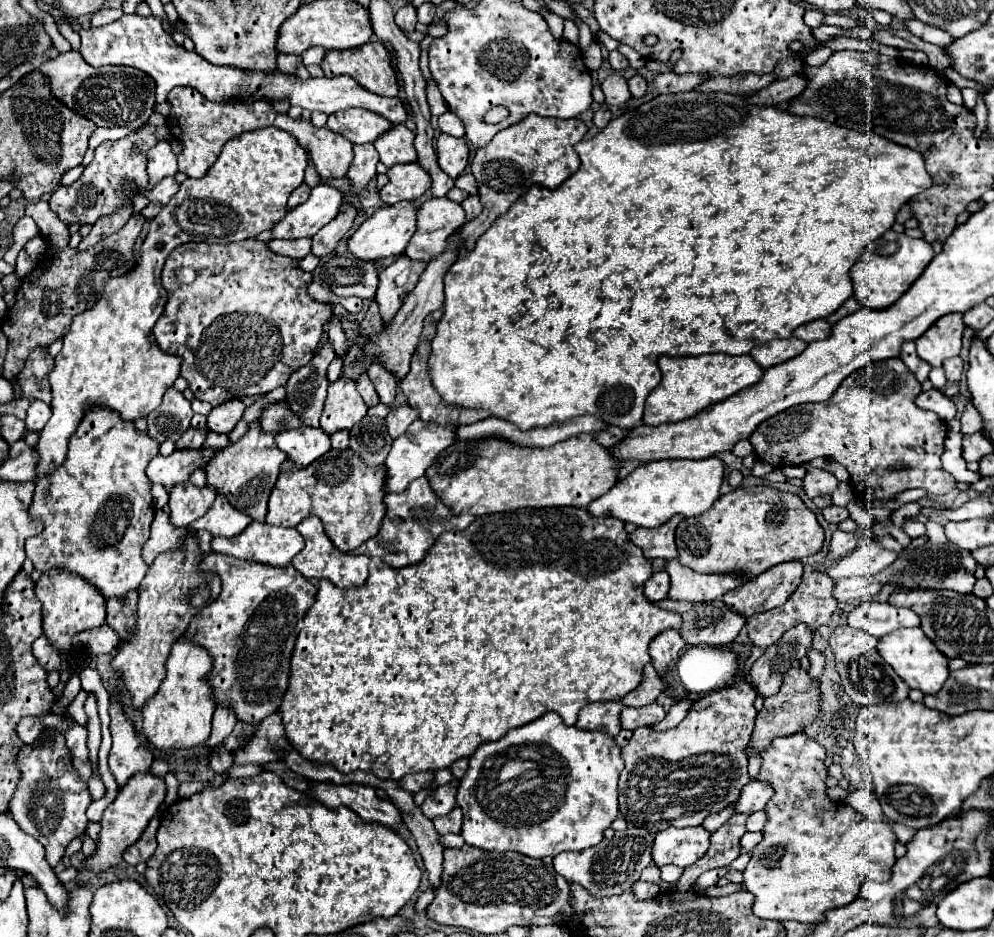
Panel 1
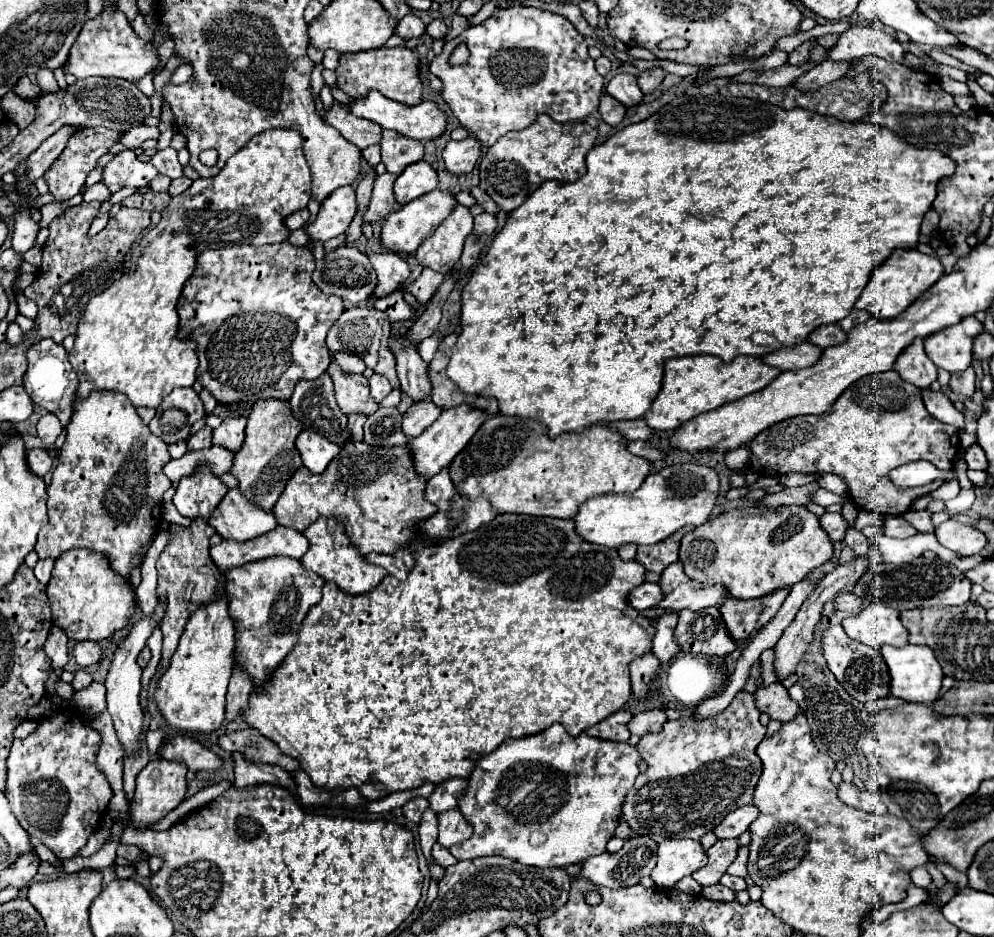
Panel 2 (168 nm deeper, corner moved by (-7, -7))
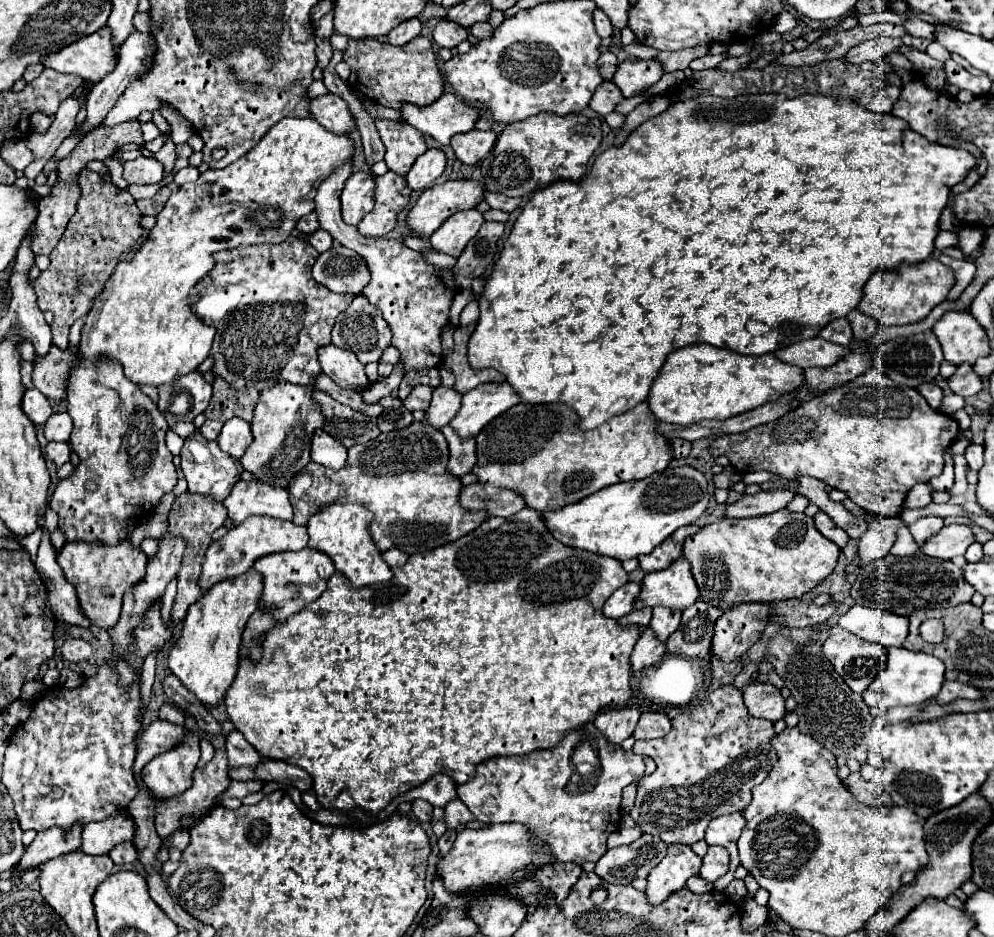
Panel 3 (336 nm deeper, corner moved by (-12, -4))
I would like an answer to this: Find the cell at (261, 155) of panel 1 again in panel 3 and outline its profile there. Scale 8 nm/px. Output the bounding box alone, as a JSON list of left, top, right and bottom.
[79,117,355,387]

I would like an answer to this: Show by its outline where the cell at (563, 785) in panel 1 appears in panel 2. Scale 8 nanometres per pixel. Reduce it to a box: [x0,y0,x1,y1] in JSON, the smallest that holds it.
[450,724,640,868]

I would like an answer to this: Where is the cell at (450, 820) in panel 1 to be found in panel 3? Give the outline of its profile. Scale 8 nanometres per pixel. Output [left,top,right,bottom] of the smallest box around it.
[445,799,473,829]

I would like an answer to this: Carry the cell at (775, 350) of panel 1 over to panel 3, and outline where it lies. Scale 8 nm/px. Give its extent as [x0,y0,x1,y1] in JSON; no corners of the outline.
[775,337,849,369]

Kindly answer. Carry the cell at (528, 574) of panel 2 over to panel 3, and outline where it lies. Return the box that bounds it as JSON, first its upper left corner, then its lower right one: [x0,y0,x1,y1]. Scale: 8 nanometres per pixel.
[225,509,641,815]

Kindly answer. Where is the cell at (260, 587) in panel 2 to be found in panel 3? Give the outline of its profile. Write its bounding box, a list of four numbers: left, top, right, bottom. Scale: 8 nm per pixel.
[253,547,335,621]

